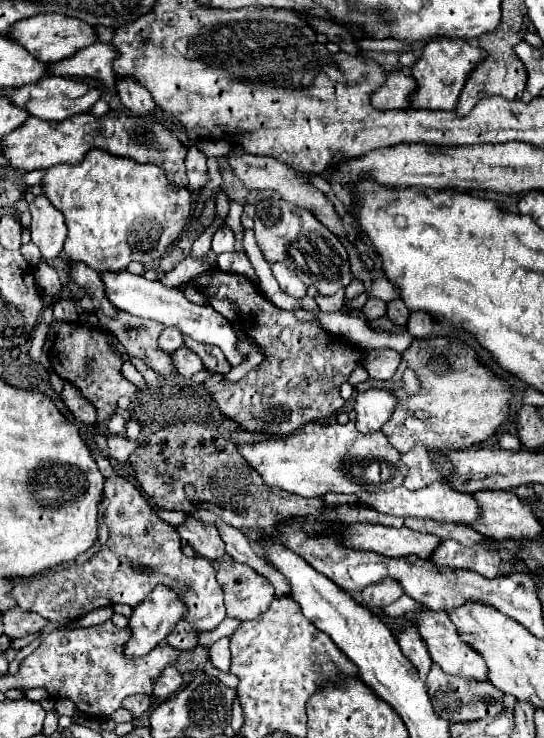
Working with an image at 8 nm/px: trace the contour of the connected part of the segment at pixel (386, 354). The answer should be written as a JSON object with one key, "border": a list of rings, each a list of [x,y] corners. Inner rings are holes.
{"border":[[[369,349],[365,351],[365,359],[361,365],[369,371],[373,379],[387,381],[395,375],[399,363],[401,363],[401,353],[393,349]]]}

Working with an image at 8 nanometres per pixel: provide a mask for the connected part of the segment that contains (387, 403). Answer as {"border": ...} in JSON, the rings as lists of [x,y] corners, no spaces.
{"border":[[[371,389],[367,393],[359,393],[353,405],[357,413],[355,425],[359,433],[375,433],[379,431],[389,419],[397,405],[397,399],[391,391],[385,389]]]}

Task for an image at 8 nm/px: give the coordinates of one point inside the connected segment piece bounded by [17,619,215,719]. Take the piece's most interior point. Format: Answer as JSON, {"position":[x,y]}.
{"position":[87,666]}

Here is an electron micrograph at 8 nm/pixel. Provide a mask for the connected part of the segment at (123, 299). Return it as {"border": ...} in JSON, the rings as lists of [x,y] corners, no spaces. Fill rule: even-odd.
{"border":[[[121,271],[121,273],[111,273],[111,275],[101,275],[101,279],[105,283],[109,301],[115,307],[119,307],[119,311],[125,311],[125,313],[131,313],[137,317],[145,317],[145,319],[153,319],[167,327],[177,327],[179,331],[183,331],[185,335],[189,335],[201,343],[217,345],[217,347],[221,347],[221,351],[225,353],[225,357],[231,365],[239,365],[245,361],[241,357],[241,353],[237,351],[237,345],[235,345],[237,337],[231,329],[231,323],[223,315],[219,315],[213,307],[195,305],[195,303],[187,301],[179,289],[165,287],[161,281],[149,281],[143,275],[131,275],[127,271]]]}

